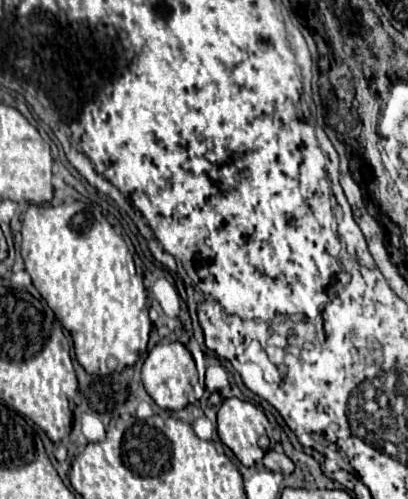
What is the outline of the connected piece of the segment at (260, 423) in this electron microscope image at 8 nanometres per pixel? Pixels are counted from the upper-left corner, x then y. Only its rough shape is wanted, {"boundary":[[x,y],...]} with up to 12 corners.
{"boundary":[[226,398],[220,440],[248,468],[262,463],[258,438],[272,426],[250,402]]}

